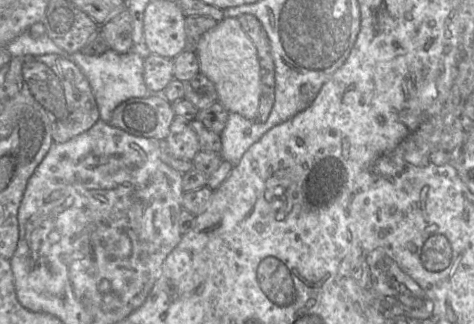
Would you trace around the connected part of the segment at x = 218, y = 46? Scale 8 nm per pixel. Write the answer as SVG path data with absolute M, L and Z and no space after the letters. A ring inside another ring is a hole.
M237 17L224 18L204 33L195 53L200 72L215 85L218 100L228 112L255 120L262 94L261 68L255 44L243 30Z

